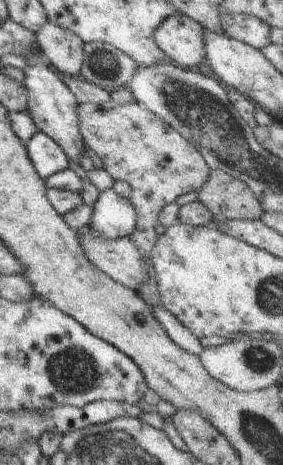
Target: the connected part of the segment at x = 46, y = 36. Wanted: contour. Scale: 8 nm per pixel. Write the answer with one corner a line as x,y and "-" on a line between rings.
47,20
35,35
54,70
71,77
81,74
85,42
77,34

